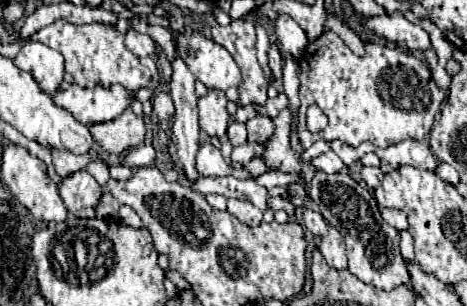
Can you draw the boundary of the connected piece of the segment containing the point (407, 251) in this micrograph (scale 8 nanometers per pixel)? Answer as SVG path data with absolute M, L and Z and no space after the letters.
M401 231L401 253L407 261L413 261L413 237L407 231Z

